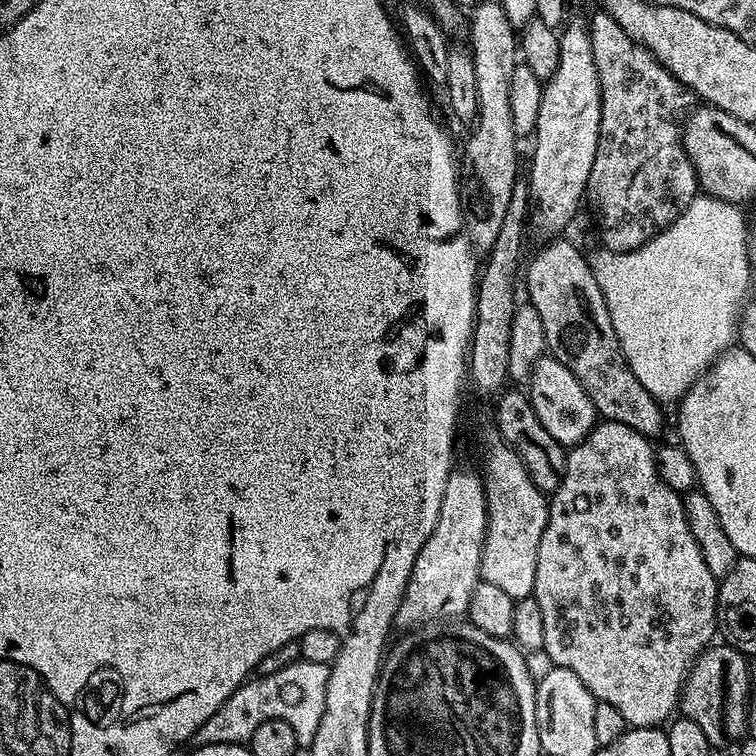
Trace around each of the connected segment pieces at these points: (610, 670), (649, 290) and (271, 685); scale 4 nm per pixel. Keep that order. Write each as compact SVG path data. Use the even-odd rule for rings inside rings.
M601 419L585 440L571 445L564 461L562 482L550 496L548 521L546 530L542 530L542 542L538 546L538 570L534 570L532 591L538 606L542 606L542 630L546 634L542 651L551 658L555 667L574 670L574 674L582 678L586 690L590 690L596 701L610 702L614 710L619 710L625 725L633 728L655 728L663 725L677 711L680 689L684 687L688 671L692 669L696 657L713 643L717 635L717 587L718 577L710 574L706 561L702 559L702 550L698 542L694 542L694 534L690 534L681 493L670 490L670 486L666 486L660 477L653 441L638 434L638 430L630 430L630 426L622 426L622 422Z
M707 194L697 195L695 200L690 202L688 209L674 221L669 228L663 228L657 236L652 236L645 244L638 246L634 250L621 253L599 250L591 253L590 263L592 272L596 275L598 286L602 290L602 298L606 302L606 310L610 310L610 322L614 322L614 330L618 334L618 342L630 370L634 370L634 378L642 382L646 394L650 394L662 406L675 405L690 390L690 386L707 372L711 364L715 364L721 352L727 352L733 347L738 336L738 317L742 305L749 299L748 290L752 282L748 278L748 268L744 265L744 244L750 240L748 228L744 225L744 216L739 207L728 204L725 200L719 200ZM620 260L625 260L624 264L624 300L620 300Z
M297 659L296 664L288 664L269 676L257 675L249 679L211 718L196 731L194 740L201 744L244 744L250 736L250 726L267 720L290 722L296 735L297 745L315 745L316 731L320 729L322 716L326 710L326 686L328 685L329 665ZM260 676L260 677L259 677ZM257 679L257 680L256 680Z

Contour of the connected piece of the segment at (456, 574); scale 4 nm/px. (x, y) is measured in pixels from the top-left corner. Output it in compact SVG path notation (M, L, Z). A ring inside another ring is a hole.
M453 467L448 481L446 482L446 490L442 494L442 510L438 510L438 522L434 526L434 530L430 534L430 538L424 540L422 550L418 550L418 558L412 567L410 578L406 582L406 590L402 602L396 611L396 619L394 621L397 629L400 630L415 630L421 626L431 625L433 622L452 622L457 618L463 617L470 606L471 595L474 594L475 587L481 582L480 578L480 559L482 558L482 550L484 549L484 539L486 538L486 530L488 529L488 503L486 502L486 494L484 493L484 477L479 471L476 472L472 468Z

